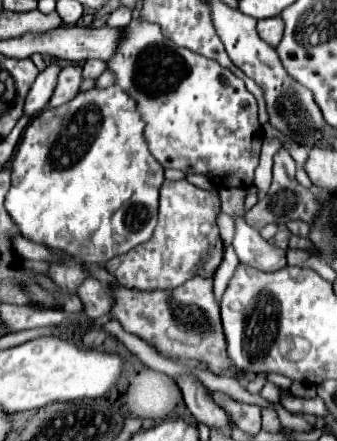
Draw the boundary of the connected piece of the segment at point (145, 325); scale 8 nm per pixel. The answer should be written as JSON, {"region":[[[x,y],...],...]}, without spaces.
{"region":[[[195,276],[173,290],[137,292],[117,286],[109,292],[115,296],[113,318],[117,318],[127,332],[153,342],[157,350],[167,356],[179,360],[201,360],[213,374],[229,374],[235,370],[225,352],[221,318],[217,318],[219,306],[213,298],[213,278]]]}

